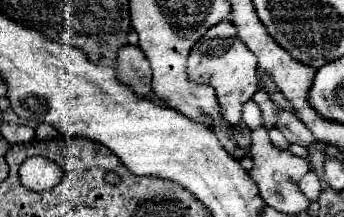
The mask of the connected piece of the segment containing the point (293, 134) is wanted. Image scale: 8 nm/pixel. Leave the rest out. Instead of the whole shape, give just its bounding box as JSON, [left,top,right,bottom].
[278,109,316,147]

